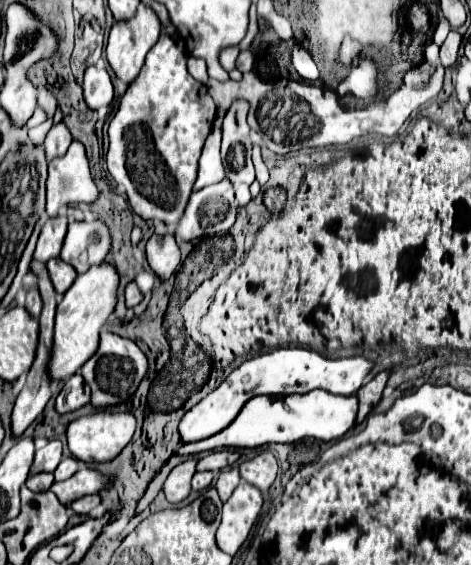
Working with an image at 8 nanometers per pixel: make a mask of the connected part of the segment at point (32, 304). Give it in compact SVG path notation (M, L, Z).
M38 289L26 293L26 305L24 305L24 307L26 307L26 311L28 311L34 319L38 319L40 309L42 309L42 299L40 299L40 295L38 295Z

